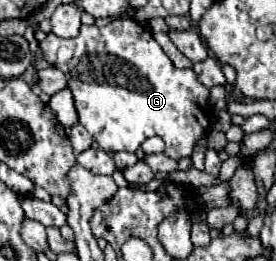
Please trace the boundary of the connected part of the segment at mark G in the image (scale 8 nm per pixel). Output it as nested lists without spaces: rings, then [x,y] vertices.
[[[130,18],[130,20],[114,20],[114,22],[106,24],[106,26],[82,26],[82,28],[80,28],[80,36],[68,38],[68,40],[58,38],[58,36],[54,36],[54,34],[48,34],[46,40],[40,44],[40,48],[42,48],[44,58],[46,58],[52,66],[56,66],[58,70],[62,70],[62,72],[66,74],[66,78],[68,78],[68,88],[70,88],[72,94],[74,94],[74,102],[76,102],[76,110],[78,110],[78,116],[80,116],[80,124],[92,134],[92,138],[98,142],[98,146],[100,146],[102,150],[106,150],[106,152],[120,152],[120,150],[124,150],[124,152],[132,152],[132,154],[134,154],[134,152],[142,146],[144,140],[148,140],[148,138],[152,138],[152,136],[160,136],[160,138],[164,140],[164,144],[166,144],[164,154],[166,154],[168,158],[172,158],[172,160],[180,160],[180,158],[192,156],[192,152],[194,152],[194,148],[196,148],[196,142],[202,140],[202,138],[210,132],[210,128],[212,128],[212,112],[210,112],[210,106],[208,106],[210,90],[196,78],[196,74],[194,74],[192,70],[178,70],[178,68],[170,62],[170,58],[162,52],[162,48],[158,46],[158,42],[152,38],[150,30],[148,30],[146,26],[140,26],[140,24],[138,24],[136,20],[132,20],[132,18]]]

